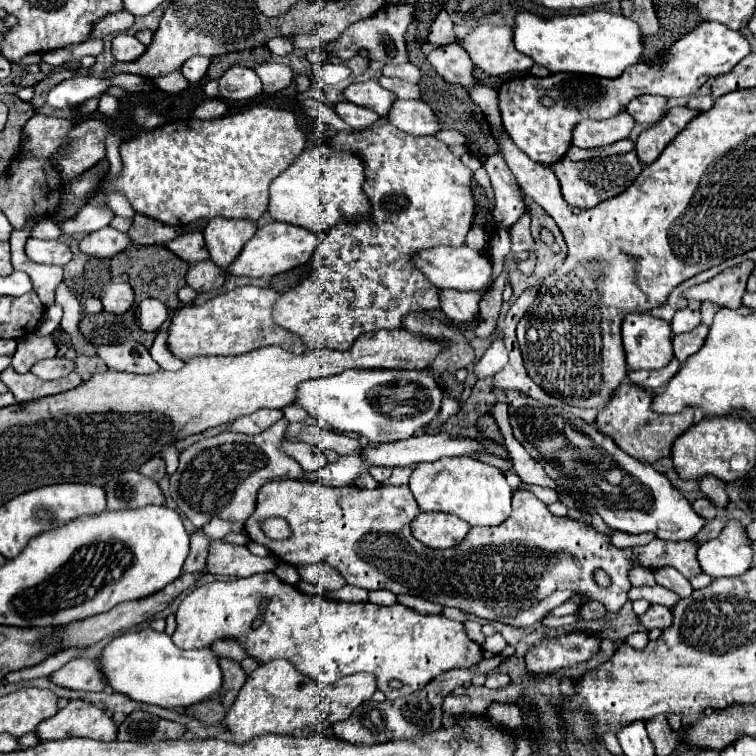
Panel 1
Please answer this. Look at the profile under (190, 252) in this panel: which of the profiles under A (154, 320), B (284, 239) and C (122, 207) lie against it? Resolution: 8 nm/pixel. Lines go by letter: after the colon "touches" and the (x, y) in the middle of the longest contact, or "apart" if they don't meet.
A: apart
B: apart
C: apart

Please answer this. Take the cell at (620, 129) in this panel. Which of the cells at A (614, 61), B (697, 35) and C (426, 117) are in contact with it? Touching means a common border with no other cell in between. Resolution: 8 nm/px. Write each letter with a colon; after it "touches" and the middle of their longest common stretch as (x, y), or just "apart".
A: apart
B: touches (595, 119)
C: apart

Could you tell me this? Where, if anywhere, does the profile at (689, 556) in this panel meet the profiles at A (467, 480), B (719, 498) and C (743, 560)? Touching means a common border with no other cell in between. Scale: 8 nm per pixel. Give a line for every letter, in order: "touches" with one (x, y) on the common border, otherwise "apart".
A: touches (502, 521)
B: apart
C: touches (697, 558)

